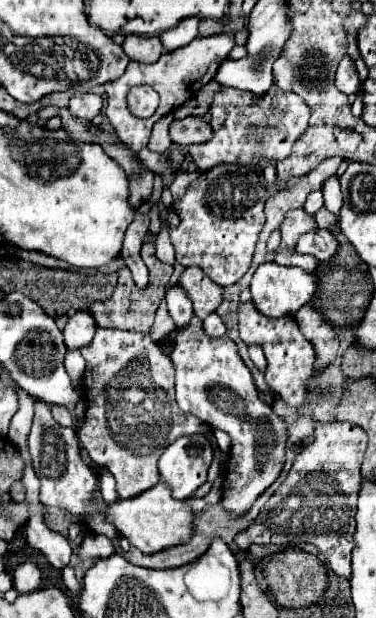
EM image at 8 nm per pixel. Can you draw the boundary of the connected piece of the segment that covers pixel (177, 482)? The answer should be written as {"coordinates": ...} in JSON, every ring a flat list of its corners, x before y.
{"coordinates":[[180,436,158,460,162,480,172,488,176,500,188,500,206,482,212,464,212,448,204,436]]}

